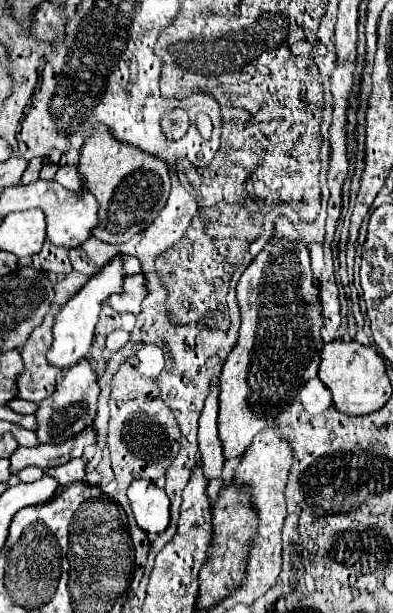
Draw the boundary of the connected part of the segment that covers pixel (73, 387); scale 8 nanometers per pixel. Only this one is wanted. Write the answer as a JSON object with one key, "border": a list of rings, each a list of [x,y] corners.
{"border":[[[80,361],[76,367],[68,369],[62,375],[62,379],[56,383],[54,393],[38,403],[38,409],[34,413],[38,421],[38,427],[34,429],[38,441],[58,445],[70,439],[72,435],[80,433],[86,425],[92,425],[94,415],[96,415],[98,395],[100,395],[100,387],[96,383],[96,373],[88,361]]]}

